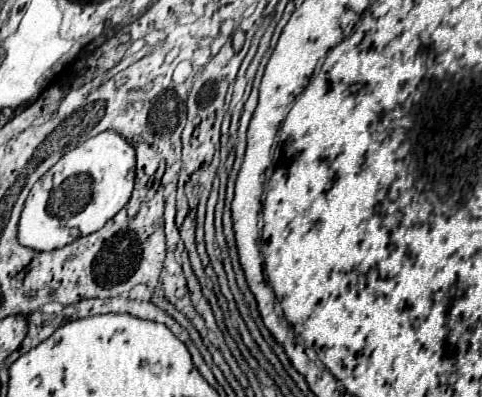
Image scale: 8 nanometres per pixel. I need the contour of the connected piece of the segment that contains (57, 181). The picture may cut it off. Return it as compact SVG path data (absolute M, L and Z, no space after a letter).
M103 131L61 157L31 189L21 219L19 243L35 251L53 251L99 231L131 197L135 181L135 149L115 131Z

